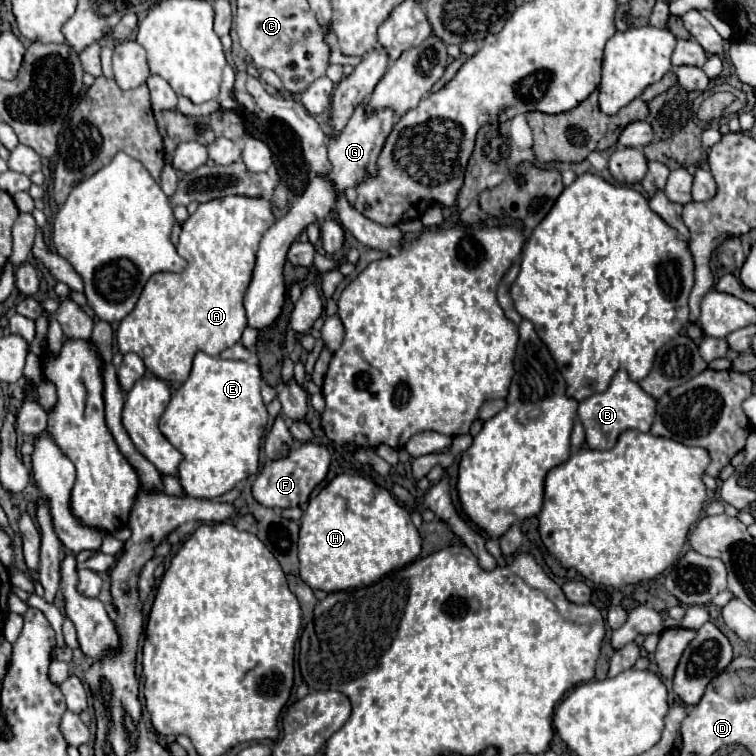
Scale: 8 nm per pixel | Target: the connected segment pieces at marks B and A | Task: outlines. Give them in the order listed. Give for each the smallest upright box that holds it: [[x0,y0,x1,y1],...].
[[578,369,656,451],[116,195,274,383]]

